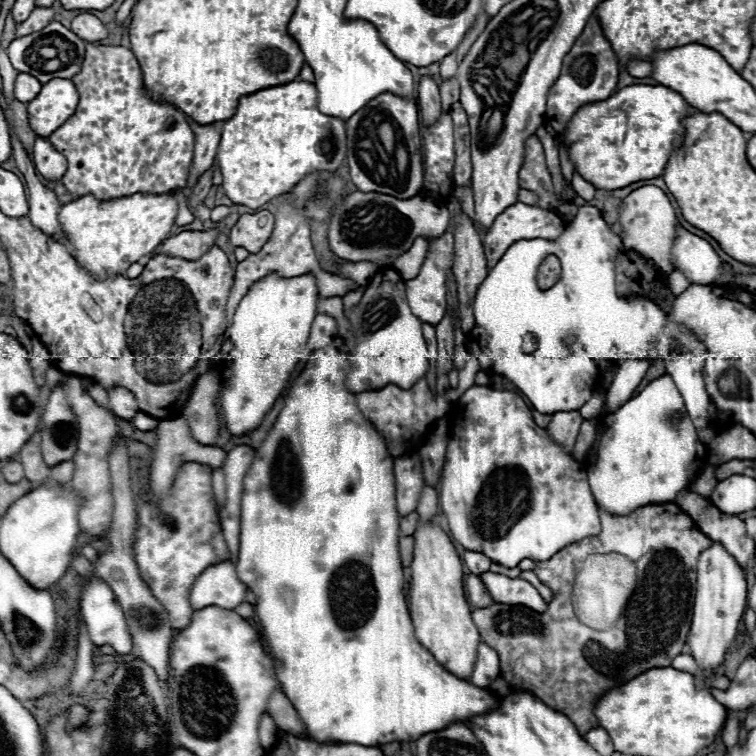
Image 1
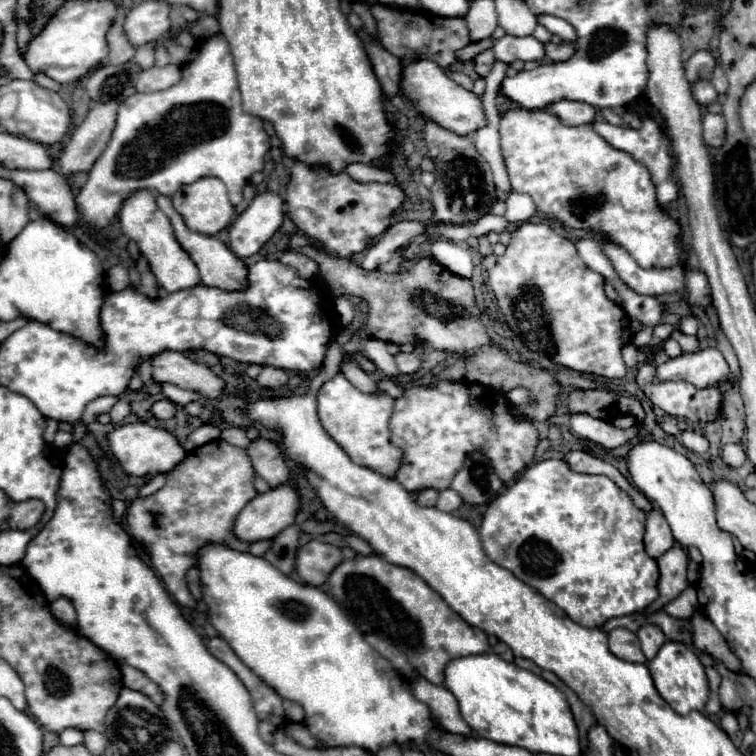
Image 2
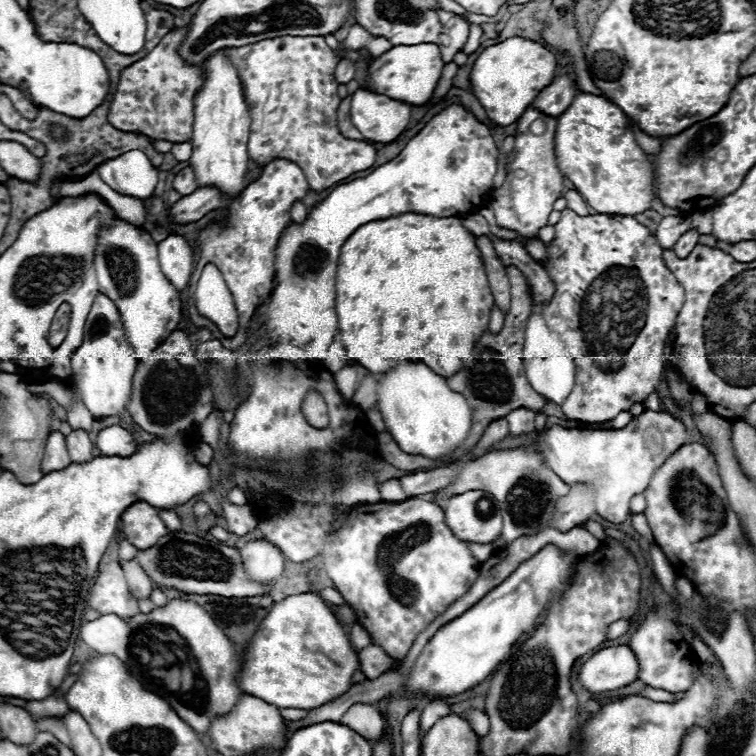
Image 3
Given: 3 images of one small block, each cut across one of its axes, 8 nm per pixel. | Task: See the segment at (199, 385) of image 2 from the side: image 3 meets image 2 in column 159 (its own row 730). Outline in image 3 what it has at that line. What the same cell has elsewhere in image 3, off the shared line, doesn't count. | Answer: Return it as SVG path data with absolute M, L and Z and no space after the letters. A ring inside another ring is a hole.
M354 704L340 718L342 724L362 734L366 740L374 740L384 732L384 718L372 704Z

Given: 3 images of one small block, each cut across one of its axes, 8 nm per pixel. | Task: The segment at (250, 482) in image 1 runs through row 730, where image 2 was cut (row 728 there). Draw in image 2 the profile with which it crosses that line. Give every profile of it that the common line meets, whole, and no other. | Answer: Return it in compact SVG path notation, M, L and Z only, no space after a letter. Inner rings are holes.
M204 544L198 550L198 570L202 582L202 598L208 604L212 626L232 646L236 656L252 668L268 686L282 698L298 702L304 712L304 724L324 746L364 746L364 750L378 752L378 748L392 742L428 742L428 710L412 698L410 682L404 680L386 658L382 658L344 618L336 602L320 588L294 582L268 560L238 552L226 544Z

